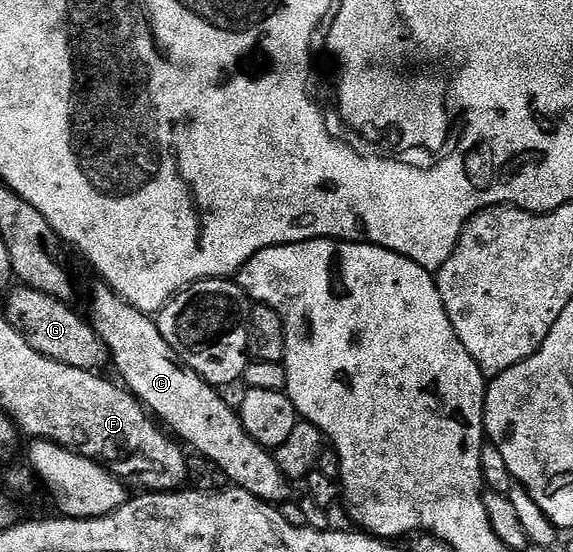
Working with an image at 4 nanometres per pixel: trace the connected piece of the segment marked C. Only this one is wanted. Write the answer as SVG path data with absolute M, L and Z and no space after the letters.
M100 282L97 285L92 292L87 315L92 329L99 334L102 342L106 342L111 367L116 367L115 375L122 381L123 387L189 449L192 447L199 455L211 460L219 471L221 468L235 487L244 488L259 500L275 501L275 496L286 483L284 473L276 465L275 455L244 429L237 409L233 405L231 408L216 393L219 391L213 385L178 359L176 349L169 346L155 319L151 315L148 317L143 307L129 304L109 284Z

